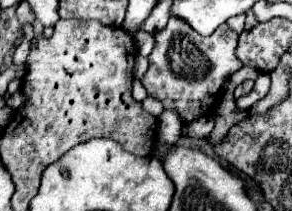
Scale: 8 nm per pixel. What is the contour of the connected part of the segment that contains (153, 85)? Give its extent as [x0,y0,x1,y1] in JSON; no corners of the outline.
[140,17,242,123]

